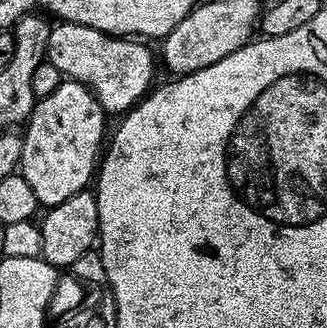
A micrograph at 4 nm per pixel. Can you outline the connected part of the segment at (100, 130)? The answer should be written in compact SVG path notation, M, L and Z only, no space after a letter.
M62 80L50 96L37 101L22 130L24 143L18 173L30 184L41 207L60 206L62 200L70 200L93 181L105 141L104 118L106 111L80 82Z

